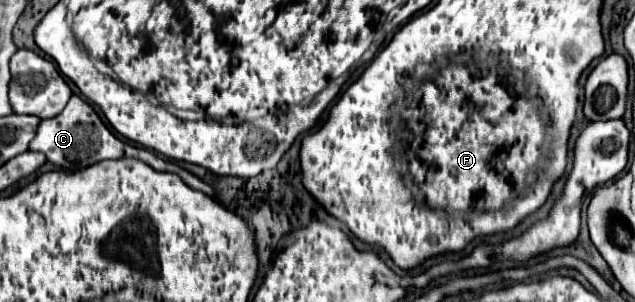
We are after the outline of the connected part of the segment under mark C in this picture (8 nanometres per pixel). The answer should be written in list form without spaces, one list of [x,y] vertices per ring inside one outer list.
[[[72,96],[70,102],[66,104],[64,112],[58,114],[56,118],[50,118],[50,120],[42,120],[40,126],[38,126],[38,132],[34,136],[34,140],[30,142],[30,150],[36,150],[36,152],[44,152],[46,158],[54,164],[54,166],[60,166],[64,170],[78,170],[78,168],[88,168],[96,162],[102,162],[102,160],[108,160],[108,158],[138,158],[142,162],[146,162],[148,166],[152,166],[154,170],[160,170],[160,172],[174,172],[178,174],[190,188],[196,188],[196,190],[202,190],[204,194],[210,194],[214,196],[214,188],[208,186],[206,182],[202,182],[200,178],[196,178],[194,174],[190,174],[188,170],[180,168],[178,164],[170,162],[170,160],[164,160],[156,154],[148,154],[146,148],[140,148],[140,146],[134,146],[126,140],[120,140],[118,136],[114,136],[106,124],[100,120],[100,116],[96,114],[96,110],[80,96]]]

